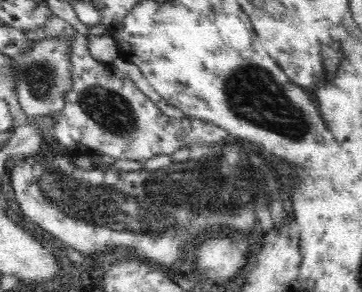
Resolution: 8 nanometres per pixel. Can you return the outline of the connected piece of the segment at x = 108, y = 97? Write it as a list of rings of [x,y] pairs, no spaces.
[[[50,16],[42,30],[33,31],[25,29],[23,33],[32,42],[56,35],[68,35],[72,39],[72,44],[70,44],[72,88],[66,92],[64,108],[60,112],[51,115],[53,125],[49,128],[49,132],[56,139],[56,142],[66,147],[67,154],[75,160],[97,153],[117,158],[117,160],[139,160],[145,162],[148,158],[154,158],[158,154],[167,154],[171,157],[174,152],[182,150],[184,146],[194,148],[194,146],[202,146],[202,144],[230,139],[229,134],[223,128],[211,122],[202,122],[193,116],[185,116],[183,118],[168,117],[162,113],[154,101],[144,94],[130,77],[121,72],[117,73],[112,64],[108,65],[92,58],[88,51],[87,37],[74,30],[62,18]]]

